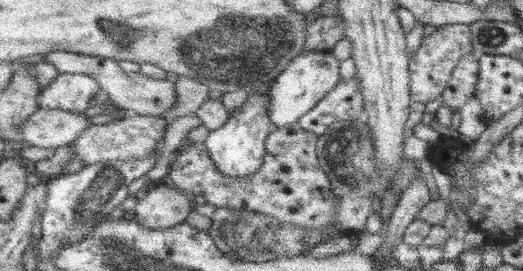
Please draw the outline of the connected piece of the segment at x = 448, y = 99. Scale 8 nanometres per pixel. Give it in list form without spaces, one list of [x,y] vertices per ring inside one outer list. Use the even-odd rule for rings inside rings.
[[[472,51],[470,54],[460,58],[458,63],[454,66],[454,69],[451,71],[450,77],[448,78],[446,87],[441,91],[440,98],[441,101],[443,101],[444,106],[459,109],[469,99],[473,98],[478,73],[477,56],[478,53]]]

